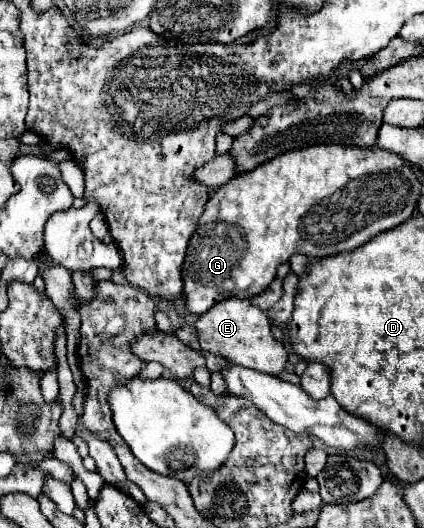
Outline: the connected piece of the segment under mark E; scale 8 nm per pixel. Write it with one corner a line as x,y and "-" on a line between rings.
232,298
222,300
216,304
216,308
208,310
204,316
200,316
194,324
200,340
200,350
212,352
218,356
224,356
232,364
238,364
242,368
250,368
264,374
280,374
288,362
288,352
284,350
282,342
274,340
270,332
270,322
266,312
252,306
248,300

